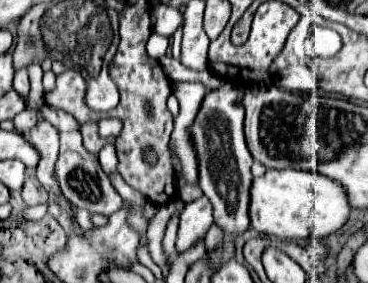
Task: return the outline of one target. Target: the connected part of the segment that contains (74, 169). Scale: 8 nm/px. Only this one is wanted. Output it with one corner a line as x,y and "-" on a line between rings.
43,106
43,118
49,124
53,124
55,128
59,128
61,152
59,152
59,158
55,162
55,178
57,178
65,198
71,200
77,208
85,208
89,212
97,212
97,214
103,214
103,216
109,216
109,214
121,210
123,199
117,194
117,190
111,186
109,176
105,172
101,172
97,156
89,154
83,148
81,134
75,130
75,128
79,128
79,124
73,120
73,116
67,116
65,112
55,112
55,108

